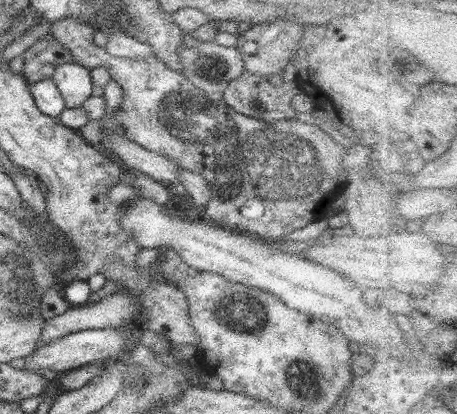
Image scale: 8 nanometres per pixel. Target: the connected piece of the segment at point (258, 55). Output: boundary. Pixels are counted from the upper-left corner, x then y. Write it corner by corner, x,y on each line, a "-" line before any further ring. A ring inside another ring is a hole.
285,19
250,25
243,35
238,35
239,42
250,40
255,43
253,54
240,50
244,69
267,78
278,75
295,55
303,31
303,25

